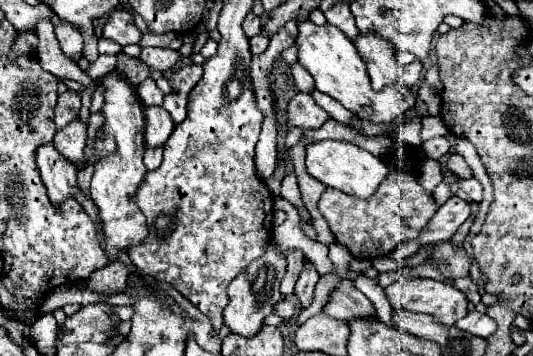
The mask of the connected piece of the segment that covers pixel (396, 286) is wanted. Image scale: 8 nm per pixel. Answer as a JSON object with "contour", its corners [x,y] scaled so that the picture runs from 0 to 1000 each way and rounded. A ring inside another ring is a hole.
{"contour":[[[767,781],[737,792],[722,826],[737,865],[797,876],[820,888],[820,899],[842,916],[876,882],[880,854],[876,831],[861,820],[846,792],[812,781]]]}

